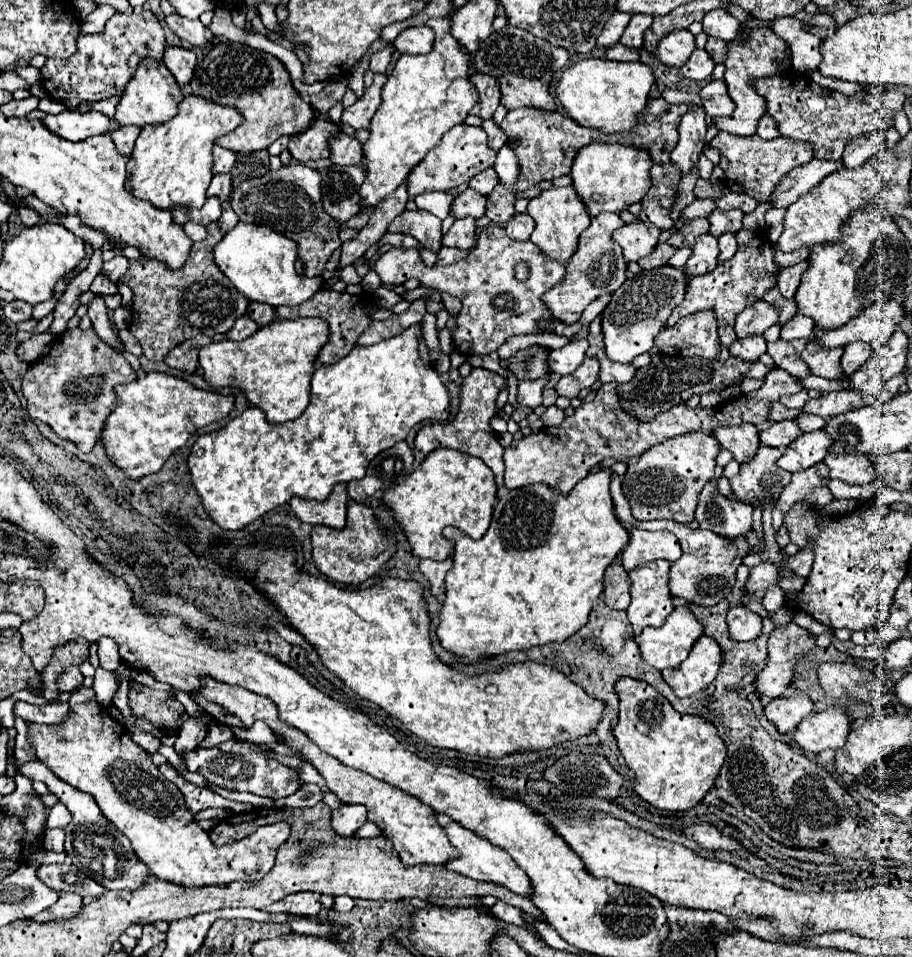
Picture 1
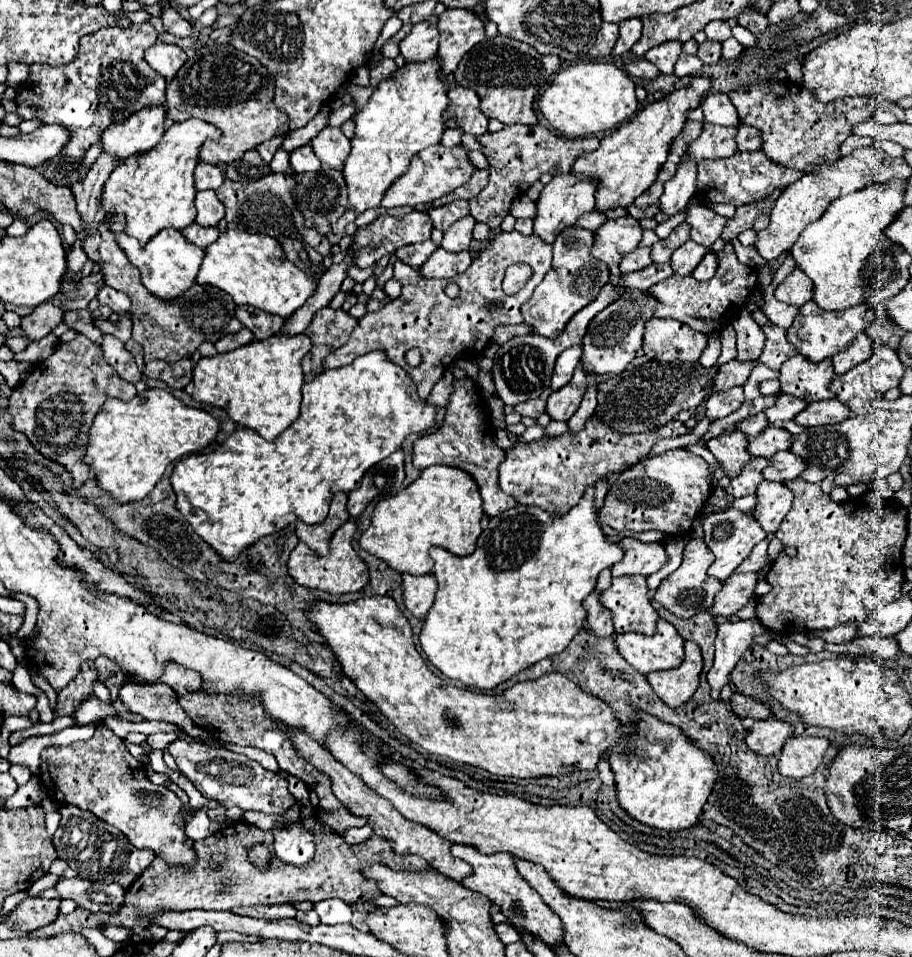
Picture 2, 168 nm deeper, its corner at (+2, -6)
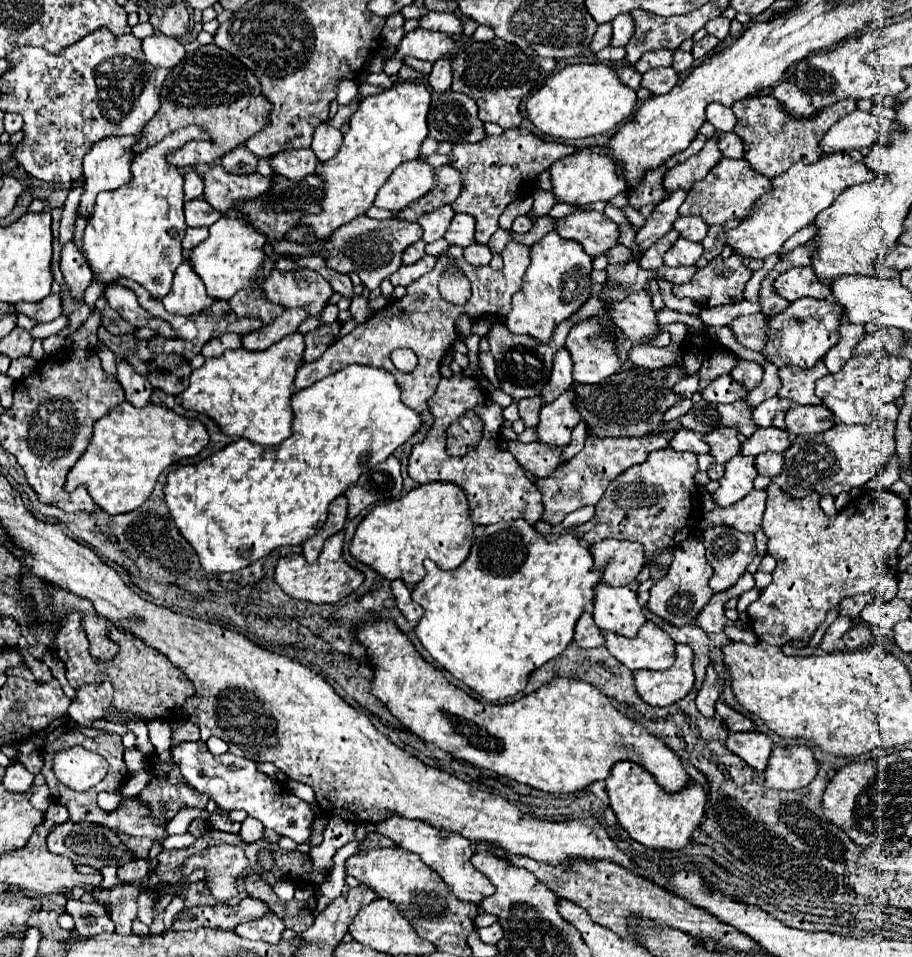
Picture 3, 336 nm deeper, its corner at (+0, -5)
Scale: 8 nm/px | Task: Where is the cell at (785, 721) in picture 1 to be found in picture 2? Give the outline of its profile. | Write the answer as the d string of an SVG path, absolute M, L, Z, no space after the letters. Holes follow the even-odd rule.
M764 719L756 721L746 735L746 745L750 745L758 755L776 755L782 751L786 739L794 733L794 727L788 721Z

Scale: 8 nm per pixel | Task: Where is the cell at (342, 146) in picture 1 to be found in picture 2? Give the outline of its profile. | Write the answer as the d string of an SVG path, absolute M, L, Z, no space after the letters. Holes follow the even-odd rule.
M324 127L310 145L318 159L334 169L342 169L350 155L350 139L340 131L340 127Z

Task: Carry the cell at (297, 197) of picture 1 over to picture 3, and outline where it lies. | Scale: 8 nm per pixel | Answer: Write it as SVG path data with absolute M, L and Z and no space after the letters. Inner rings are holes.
M208 164L200 174L204 180L204 200L220 212L228 212L232 202L244 202L246 198L260 196L270 186L270 178L266 176L230 174L220 164Z

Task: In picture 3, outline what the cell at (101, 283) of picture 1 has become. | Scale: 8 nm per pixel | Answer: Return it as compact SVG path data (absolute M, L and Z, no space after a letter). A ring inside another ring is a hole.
M112 286L106 290L106 300L108 304L126 320L130 322L132 326L136 328L142 328L142 326L148 326L156 332L160 332L162 336L170 336L174 338L176 332L172 330L172 326L168 322L164 322L162 318L154 318L152 314L148 314L140 304L138 304L138 298L136 294L130 290L130 288L124 288L124 286Z

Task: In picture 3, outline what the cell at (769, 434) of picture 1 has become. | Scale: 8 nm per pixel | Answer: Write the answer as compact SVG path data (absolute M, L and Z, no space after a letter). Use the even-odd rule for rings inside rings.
M770 426L770 428L758 428L756 434L746 438L746 442L742 442L740 454L742 456L756 456L762 452L782 452L788 446L790 446L788 432Z

